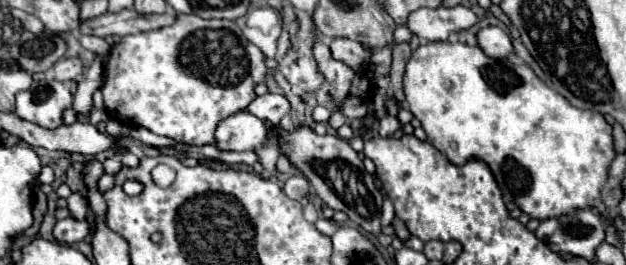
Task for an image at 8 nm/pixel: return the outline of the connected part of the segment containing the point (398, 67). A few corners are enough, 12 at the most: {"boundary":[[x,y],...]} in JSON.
{"boundary":[[408,43],[392,51],[392,93],[404,103],[402,75],[412,51]]}

